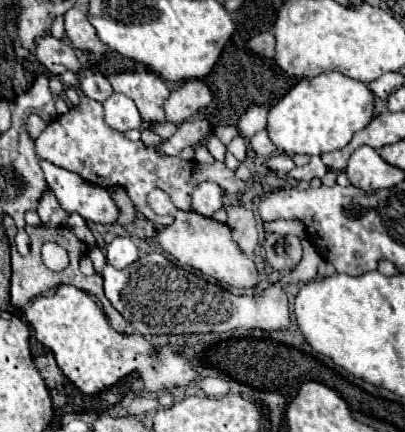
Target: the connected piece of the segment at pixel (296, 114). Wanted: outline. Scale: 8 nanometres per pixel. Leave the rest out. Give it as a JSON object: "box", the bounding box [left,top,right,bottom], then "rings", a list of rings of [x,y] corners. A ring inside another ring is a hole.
{"box":[268,73,374,155],"rings":[[[322,73],[314,79],[304,79],[294,85],[268,111],[268,137],[280,153],[322,155],[344,149],[352,135],[372,121],[374,95],[366,83],[348,79],[340,73]]]}

